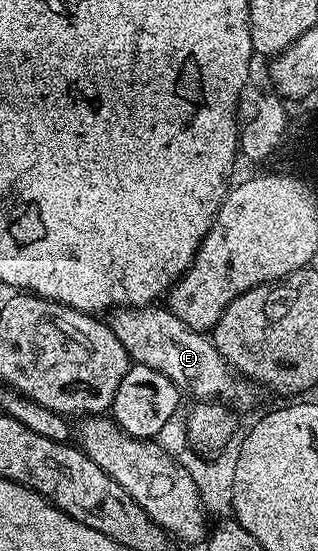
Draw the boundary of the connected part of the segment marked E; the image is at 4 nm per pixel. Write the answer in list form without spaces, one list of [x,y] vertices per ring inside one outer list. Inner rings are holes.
[[[126,306],[116,309],[108,317],[107,323],[115,338],[119,338],[123,350],[127,350],[133,364],[159,370],[159,374],[171,378],[173,385],[181,389],[186,397],[194,396],[192,399],[197,402],[220,402],[233,410],[249,408],[256,402],[258,389],[229,367],[212,339],[206,333],[187,326],[187,322],[179,322],[168,307]]]

